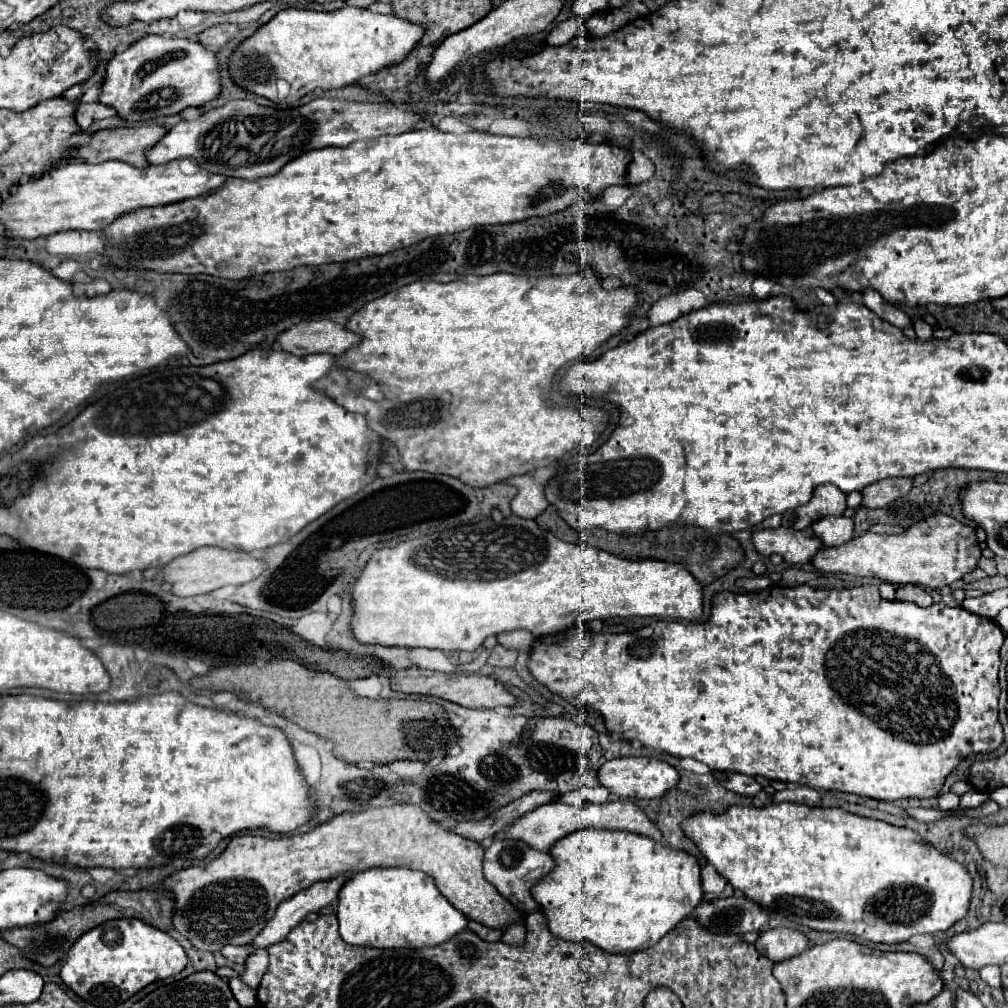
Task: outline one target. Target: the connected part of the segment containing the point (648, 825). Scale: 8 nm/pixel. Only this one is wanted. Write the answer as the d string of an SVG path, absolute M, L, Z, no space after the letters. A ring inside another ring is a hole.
M618 800L618 802L604 802L604 804L592 804L592 802L584 802L580 808L578 806L570 806L570 804L562 804L562 802L550 802L544 804L532 812L528 812L524 818L518 818L512 826L508 826L504 832L500 832L498 836L506 836L506 838L518 838L526 844L530 844L532 848L544 850L548 852L558 840L562 840L564 836L580 830L580 828L604 828L604 830L626 830L626 832L634 832L634 834L642 834L648 836L652 840L662 840L662 832L658 830L658 826L646 816L646 812L630 802L630 800Z

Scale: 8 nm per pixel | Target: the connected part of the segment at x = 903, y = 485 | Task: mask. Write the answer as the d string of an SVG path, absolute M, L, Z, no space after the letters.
M886 478L882 482L874 482L862 490L862 508L882 508L892 500L902 498L912 488L912 478Z

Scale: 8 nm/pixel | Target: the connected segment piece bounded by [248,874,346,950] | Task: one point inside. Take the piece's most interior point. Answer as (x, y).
(290, 913)

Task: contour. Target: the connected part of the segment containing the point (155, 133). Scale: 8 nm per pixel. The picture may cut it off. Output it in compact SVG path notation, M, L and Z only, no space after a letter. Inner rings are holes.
M138 124L122 126L114 130L100 130L92 134L92 140L76 150L76 156L84 158L88 164L100 164L106 160L122 160L132 166L146 168L146 150L158 144L166 136L160 124Z

